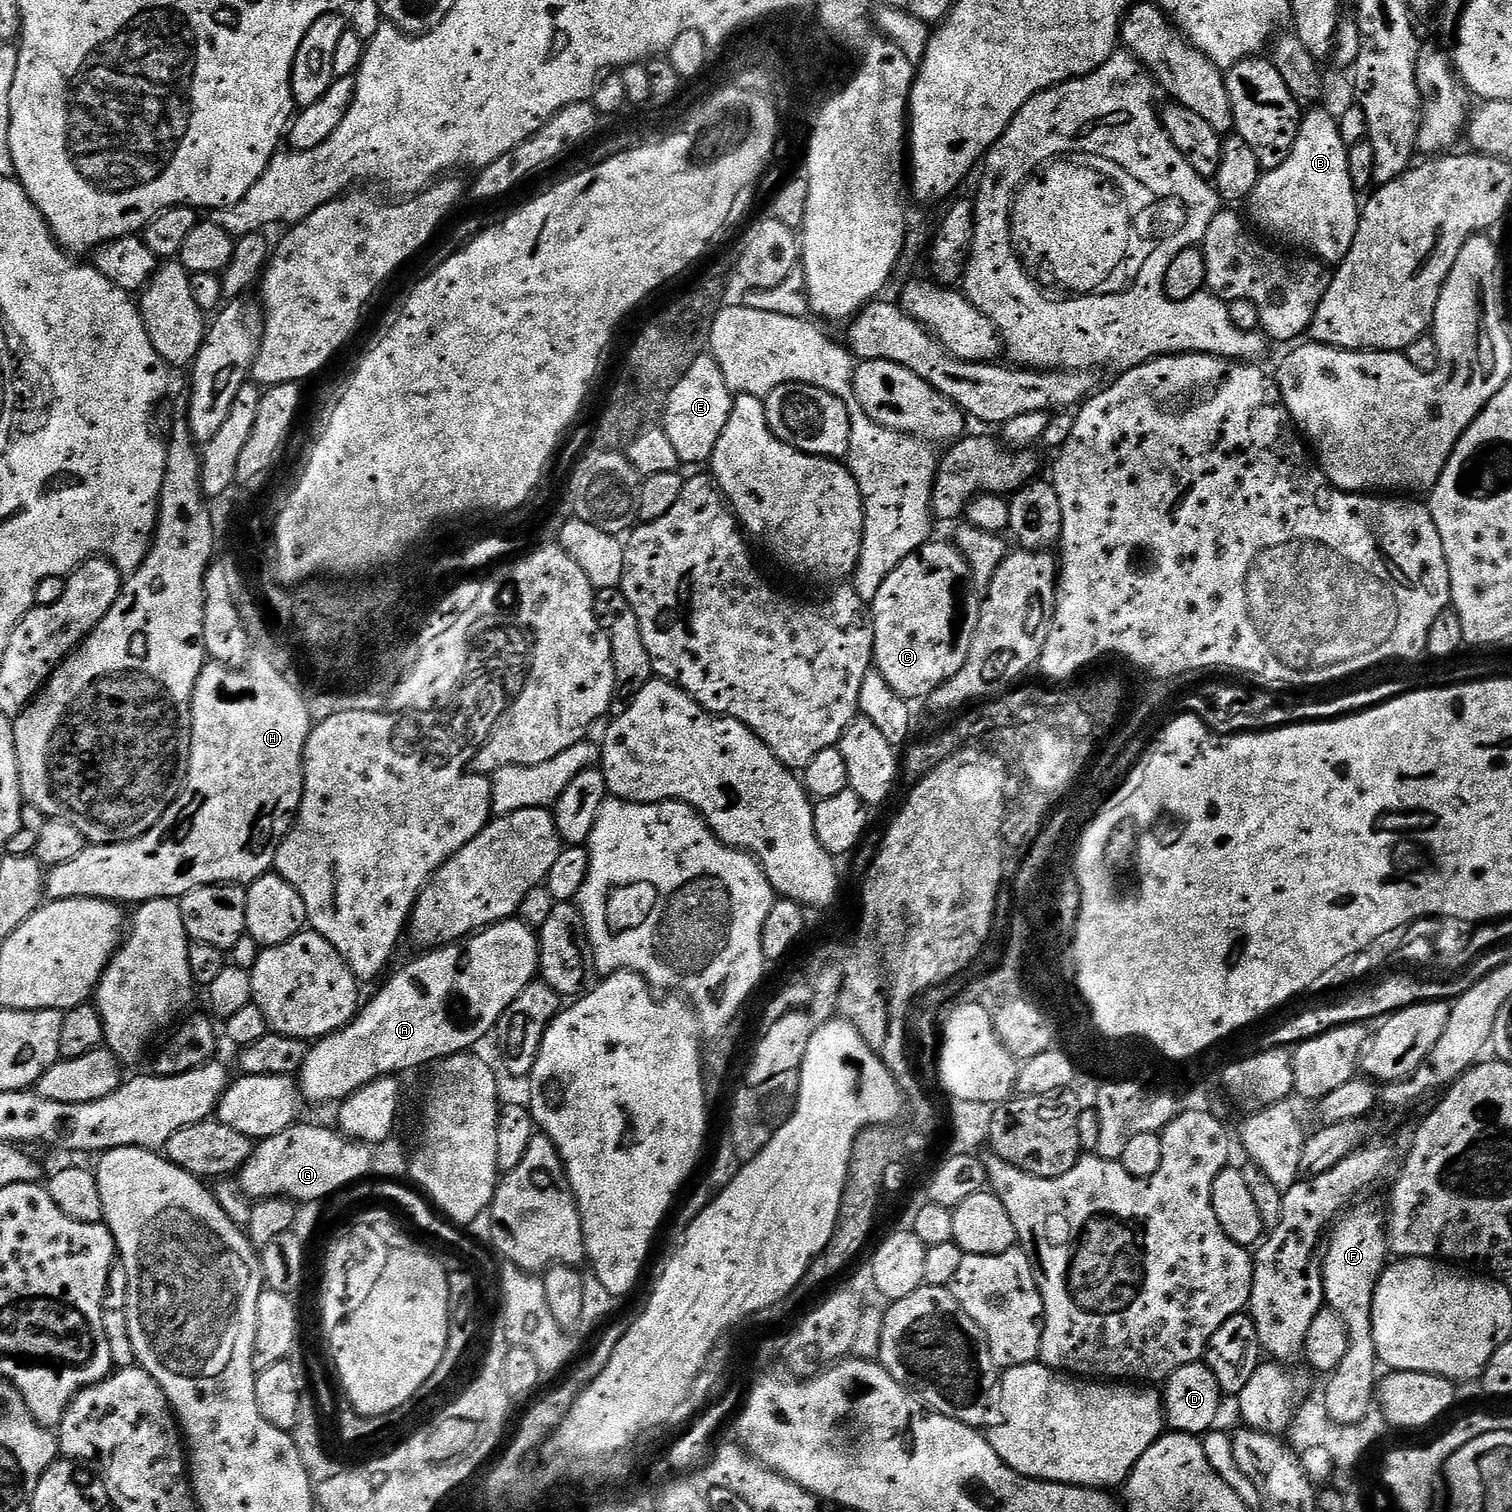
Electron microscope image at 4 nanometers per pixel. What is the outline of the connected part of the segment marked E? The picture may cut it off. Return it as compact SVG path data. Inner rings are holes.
M711 354L698 357L694 366L686 370L663 405L662 421L666 438L670 438L681 465L711 461L712 451L718 446L718 438L730 418L733 399L734 393L728 388L719 364Z

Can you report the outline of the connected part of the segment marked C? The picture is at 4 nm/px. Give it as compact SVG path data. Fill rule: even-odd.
M933 539L927 544L923 544L917 552L912 552L899 566L890 574L890 578L886 578L886 582L882 582L882 586L878 589L878 594L870 602L870 615L873 619L874 626L874 668L875 671L882 674L882 678L886 678L886 682L890 682L890 686L904 700L915 702L923 698L931 697L934 690L938 690L938 686L942 686L950 678L954 678L954 674L958 674L958 670L962 670L962 666L966 662L966 658L970 654L970 646L974 642L974 634L976 627L980 621L980 605L982 603L981 593L978 591L977 585L972 579L972 568L968 565L968 559L964 553L956 547L955 543L944 540Z

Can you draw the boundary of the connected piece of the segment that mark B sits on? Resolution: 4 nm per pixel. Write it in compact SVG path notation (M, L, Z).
M1316 106L1303 113L1294 146L1282 166L1267 169L1261 175L1258 186L1246 201L1246 209L1248 208L1250 220L1252 215L1253 225L1261 224L1266 231L1305 248L1300 250L1325 265L1338 266L1346 258L1346 254L1350 254L1350 246L1354 246L1354 234L1358 234L1362 204L1359 199L1356 201L1358 190L1354 182L1350 182L1349 145L1343 142L1337 117L1332 117L1326 109L1320 107L1324 106Z

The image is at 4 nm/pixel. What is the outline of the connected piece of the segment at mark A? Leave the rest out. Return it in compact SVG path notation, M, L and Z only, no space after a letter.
M519 918L477 931L463 942L446 944L429 951L400 968L380 988L380 993L357 1011L352 1023L345 1024L328 1036L321 1036L309 1047L304 1065L298 1073L300 1095L308 1100L345 1100L362 1086L379 1076L400 1074L403 1068L431 1065L446 1056L475 1049L476 1043L495 1029L506 1006L537 979L540 970L540 942L530 925Z

